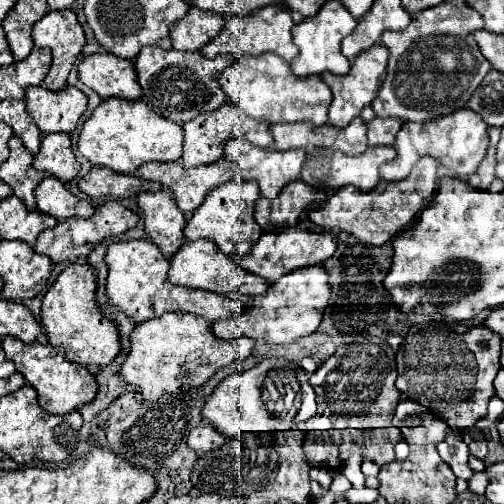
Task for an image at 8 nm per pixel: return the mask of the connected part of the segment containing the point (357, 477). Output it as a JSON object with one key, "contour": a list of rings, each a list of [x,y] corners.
{"contour":[[[354,445],[352,451],[350,451],[350,457],[344,461],[342,472],[349,481],[352,481],[354,487],[364,487],[366,477],[361,471],[362,459],[364,459],[362,457],[362,447]]]}

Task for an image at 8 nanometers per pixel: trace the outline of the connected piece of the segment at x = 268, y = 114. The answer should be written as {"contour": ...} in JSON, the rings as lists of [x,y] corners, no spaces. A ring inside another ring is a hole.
{"contour":[[[264,53],[258,57],[242,57],[220,75],[220,85],[226,97],[236,103],[246,115],[274,123],[310,121],[312,125],[328,123],[328,107],[332,101],[330,87],[320,75],[298,77],[290,71],[290,63],[276,53]],[[304,115],[304,117],[298,117]]]}

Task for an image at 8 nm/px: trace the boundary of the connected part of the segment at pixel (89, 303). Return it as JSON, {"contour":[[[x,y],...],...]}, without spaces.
{"contour":[[[68,265],[42,299],[42,327],[52,347],[64,347],[66,357],[80,365],[110,365],[122,351],[114,321],[106,319],[96,303],[96,273],[90,265]]]}

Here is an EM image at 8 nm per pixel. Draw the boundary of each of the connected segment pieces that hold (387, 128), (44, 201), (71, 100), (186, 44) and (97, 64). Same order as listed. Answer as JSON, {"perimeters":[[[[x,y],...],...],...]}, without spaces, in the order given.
{"perimeters":[[[[374,117],[368,123],[368,141],[370,145],[394,145],[396,133],[400,131],[400,119],[380,119]]],[[[46,177],[38,189],[36,189],[36,201],[38,209],[46,215],[56,217],[58,221],[64,221],[68,217],[92,217],[94,215],[94,205],[86,199],[78,199],[72,195],[66,185],[56,179],[56,177]]],[[[68,85],[62,91],[50,91],[46,87],[26,89],[26,109],[44,135],[74,131],[86,105],[86,95],[74,85]]],[[[192,7],[188,15],[172,27],[170,31],[172,45],[178,51],[198,51],[208,41],[212,41],[222,27],[224,27],[222,15]]],[[[94,53],[84,57],[78,67],[80,81],[94,89],[102,99],[140,99],[142,87],[136,77],[134,63],[110,53]]]]}

